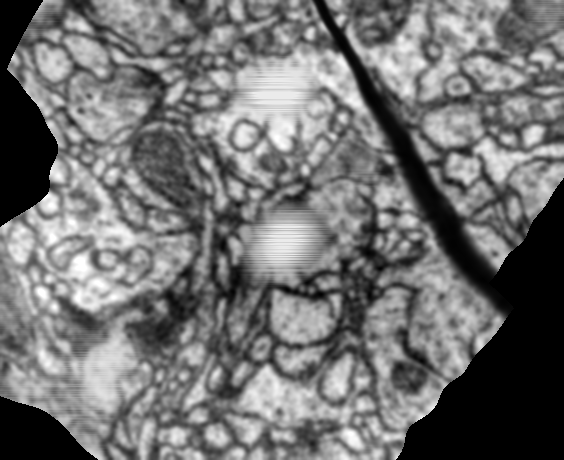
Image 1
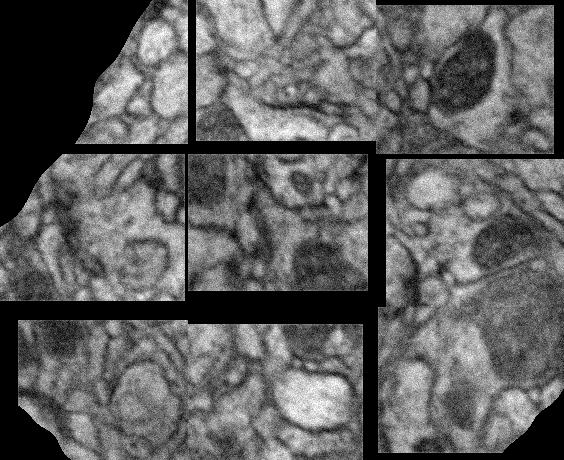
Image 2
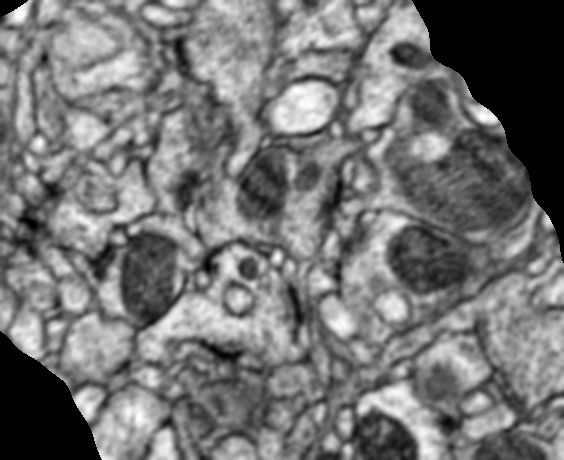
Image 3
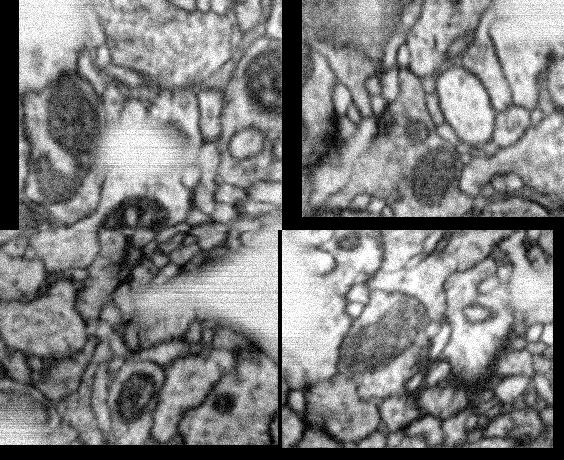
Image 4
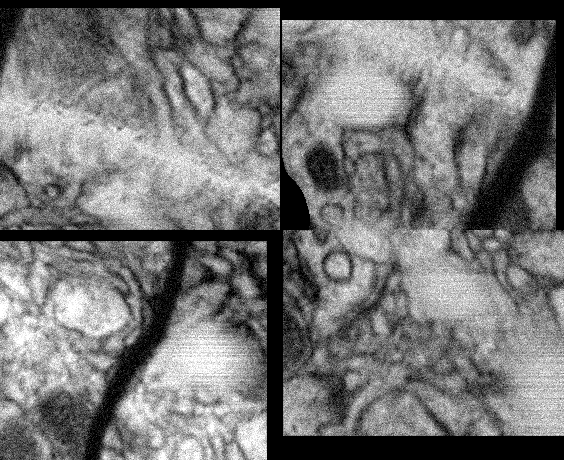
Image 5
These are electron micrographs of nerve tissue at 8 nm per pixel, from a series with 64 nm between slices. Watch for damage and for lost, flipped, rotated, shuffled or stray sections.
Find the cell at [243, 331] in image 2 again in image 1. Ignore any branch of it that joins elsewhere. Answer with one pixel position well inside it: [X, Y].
[311, 320]

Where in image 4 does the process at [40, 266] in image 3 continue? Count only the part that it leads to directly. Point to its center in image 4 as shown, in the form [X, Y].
[430, 426]

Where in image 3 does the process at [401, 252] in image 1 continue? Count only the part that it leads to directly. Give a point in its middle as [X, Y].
[362, 182]

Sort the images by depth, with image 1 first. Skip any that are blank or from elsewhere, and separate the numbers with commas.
1, 5, 2, 3, 4

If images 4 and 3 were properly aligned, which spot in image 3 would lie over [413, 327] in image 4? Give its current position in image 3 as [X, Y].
[138, 252]

